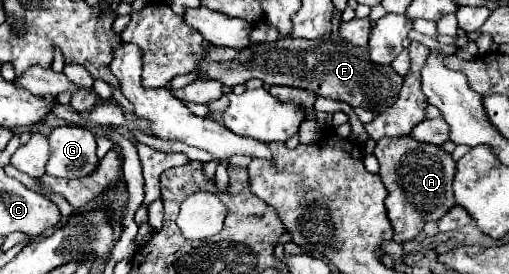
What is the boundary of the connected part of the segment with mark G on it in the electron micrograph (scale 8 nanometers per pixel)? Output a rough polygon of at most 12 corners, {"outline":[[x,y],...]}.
{"outline":[[88,128],[50,132],[46,172],[84,178],[98,168]]}

